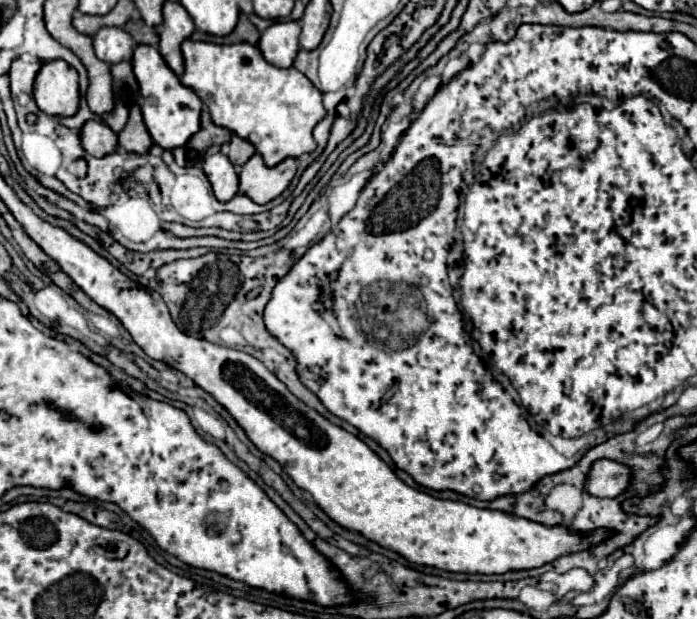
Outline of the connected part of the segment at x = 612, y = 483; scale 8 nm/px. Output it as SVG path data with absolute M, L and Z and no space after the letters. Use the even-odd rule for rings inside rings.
M598 460L586 476L586 490L598 498L614 498L628 486L630 470L624 464L612 460Z

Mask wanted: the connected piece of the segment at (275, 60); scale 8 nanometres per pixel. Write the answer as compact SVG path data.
M276 22L262 32L258 46L270 64L278 68L290 68L300 50L298 36L300 36L298 22Z

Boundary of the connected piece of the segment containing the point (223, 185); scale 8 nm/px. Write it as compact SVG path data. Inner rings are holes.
M216 152L206 156L204 172L220 202L228 202L230 198L234 198L234 194L238 194L238 174L226 154Z

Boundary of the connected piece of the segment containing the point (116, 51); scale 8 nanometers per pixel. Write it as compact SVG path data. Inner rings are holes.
M104 26L102 30L98 30L98 34L92 36L92 40L94 40L96 56L100 60L104 60L106 64L116 64L116 62L132 60L132 52L134 52L136 42L122 28Z

